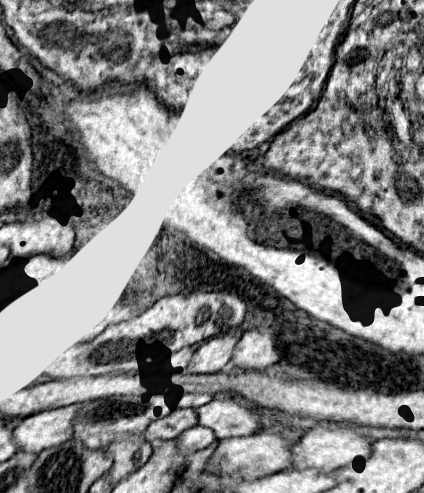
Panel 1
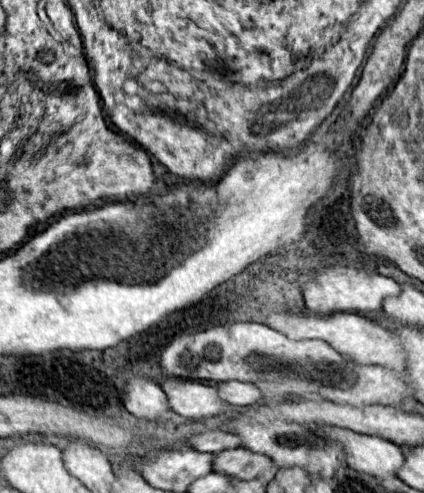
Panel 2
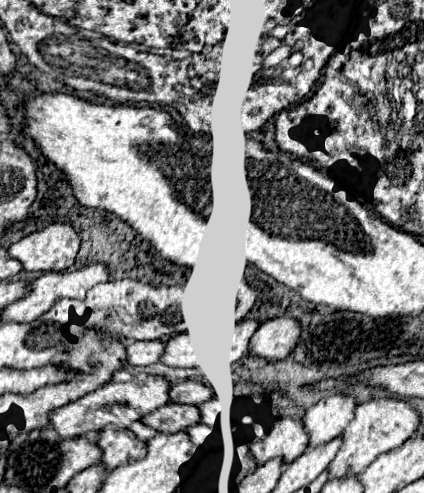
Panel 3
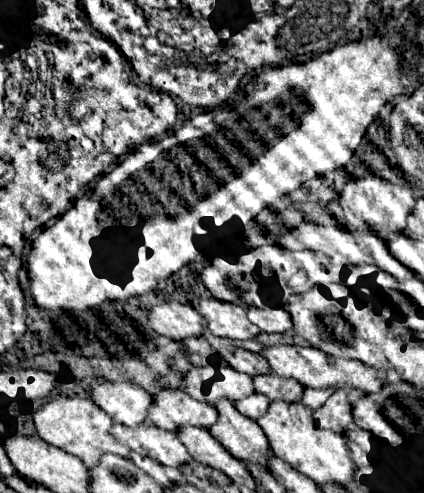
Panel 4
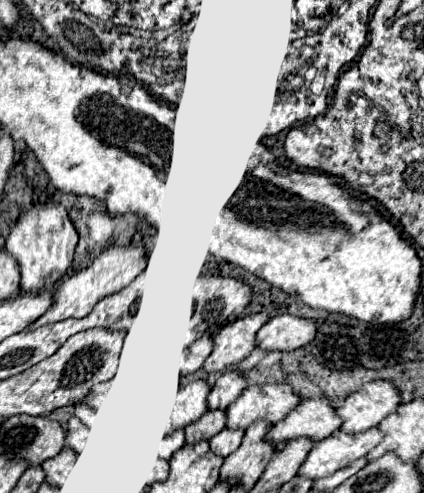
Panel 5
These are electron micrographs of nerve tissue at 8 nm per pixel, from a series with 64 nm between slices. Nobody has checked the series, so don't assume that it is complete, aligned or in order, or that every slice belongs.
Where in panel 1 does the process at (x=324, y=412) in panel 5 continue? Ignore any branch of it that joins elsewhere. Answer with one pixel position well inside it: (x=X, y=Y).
(x=246, y=457)

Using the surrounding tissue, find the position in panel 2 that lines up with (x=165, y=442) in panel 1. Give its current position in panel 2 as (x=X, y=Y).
(x=251, y=484)

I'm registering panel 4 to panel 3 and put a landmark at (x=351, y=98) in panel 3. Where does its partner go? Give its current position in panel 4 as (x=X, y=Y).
(x=94, y=86)

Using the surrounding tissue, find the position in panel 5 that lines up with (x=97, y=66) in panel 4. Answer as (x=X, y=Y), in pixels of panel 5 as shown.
(x=358, y=91)

